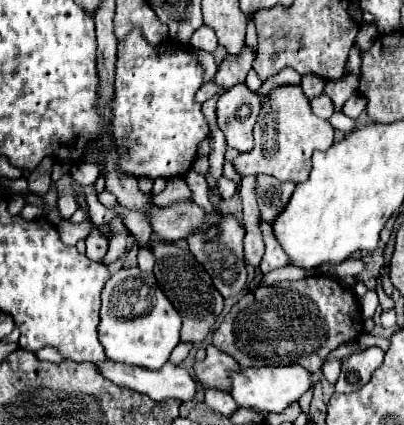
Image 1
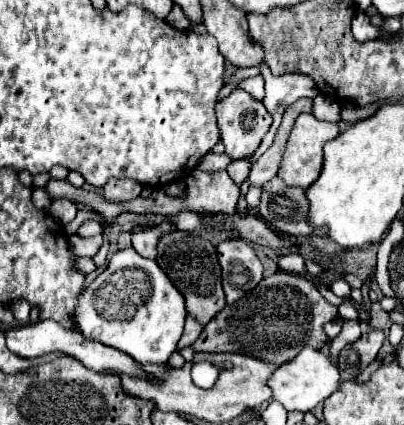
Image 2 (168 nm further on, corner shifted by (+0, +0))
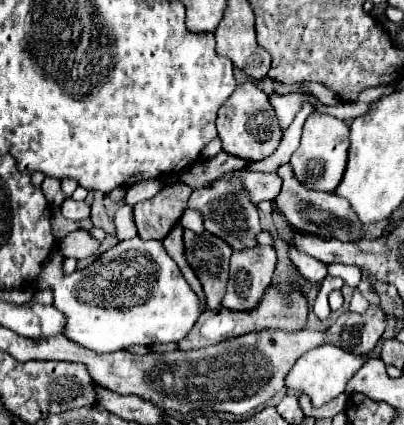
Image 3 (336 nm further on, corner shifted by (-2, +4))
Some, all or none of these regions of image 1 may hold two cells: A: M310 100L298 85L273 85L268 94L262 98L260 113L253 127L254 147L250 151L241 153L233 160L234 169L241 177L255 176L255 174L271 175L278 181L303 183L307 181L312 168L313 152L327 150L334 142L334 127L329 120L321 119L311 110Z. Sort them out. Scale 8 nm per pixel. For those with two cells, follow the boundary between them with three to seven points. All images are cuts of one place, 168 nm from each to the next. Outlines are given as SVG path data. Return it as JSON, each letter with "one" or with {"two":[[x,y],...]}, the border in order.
{"A":"one"}

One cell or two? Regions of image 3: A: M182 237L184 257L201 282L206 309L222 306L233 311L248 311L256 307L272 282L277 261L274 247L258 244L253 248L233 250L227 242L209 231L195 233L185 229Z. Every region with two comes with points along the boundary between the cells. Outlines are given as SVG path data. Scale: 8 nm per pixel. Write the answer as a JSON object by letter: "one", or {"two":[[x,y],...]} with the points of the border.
{"A":{"two":[[234,250],[229,257],[227,282],[221,305]]}}

